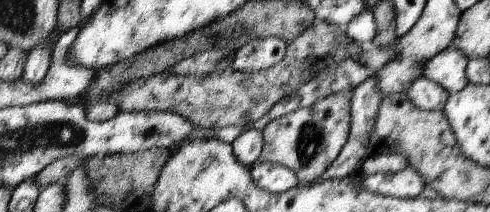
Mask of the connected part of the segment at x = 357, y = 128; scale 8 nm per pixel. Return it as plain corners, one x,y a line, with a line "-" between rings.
369,76
360,86
357,86
350,94
351,97
351,125
349,137
342,147
340,154
334,162
325,170
325,173
312,183
329,178
351,178
354,177
363,166
363,162
370,155
369,142
371,140
371,130
375,127
375,120
383,96
378,90
375,76

